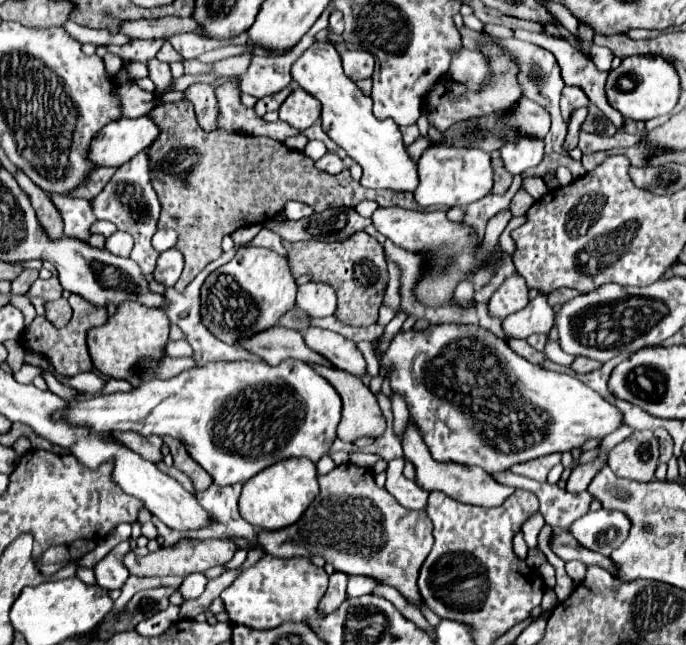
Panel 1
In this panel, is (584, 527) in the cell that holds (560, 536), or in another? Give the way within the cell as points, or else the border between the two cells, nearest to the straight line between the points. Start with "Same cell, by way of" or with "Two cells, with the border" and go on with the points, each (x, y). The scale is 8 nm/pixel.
Two cells, with the border (570, 532), (581, 546), (593, 552), (598, 552), (600, 555), (611, 557)

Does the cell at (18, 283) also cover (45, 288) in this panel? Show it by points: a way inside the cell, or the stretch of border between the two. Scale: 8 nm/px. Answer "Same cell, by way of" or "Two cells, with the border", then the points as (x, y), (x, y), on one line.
Two cells, with the border (25, 295), (29, 291), (33, 283), (38, 279), (38, 277)

